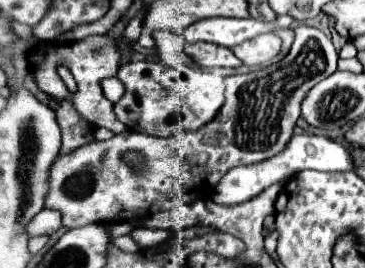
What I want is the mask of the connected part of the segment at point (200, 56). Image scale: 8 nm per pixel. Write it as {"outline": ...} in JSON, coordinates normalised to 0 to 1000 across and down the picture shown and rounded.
{"outline":[[[507,160],[507,205],[518,205],[534,235],[545,235],[562,257],[584,250],[655,250],[660,228],[638,205],[633,183],[616,183],[605,168],[584,160]]]}

